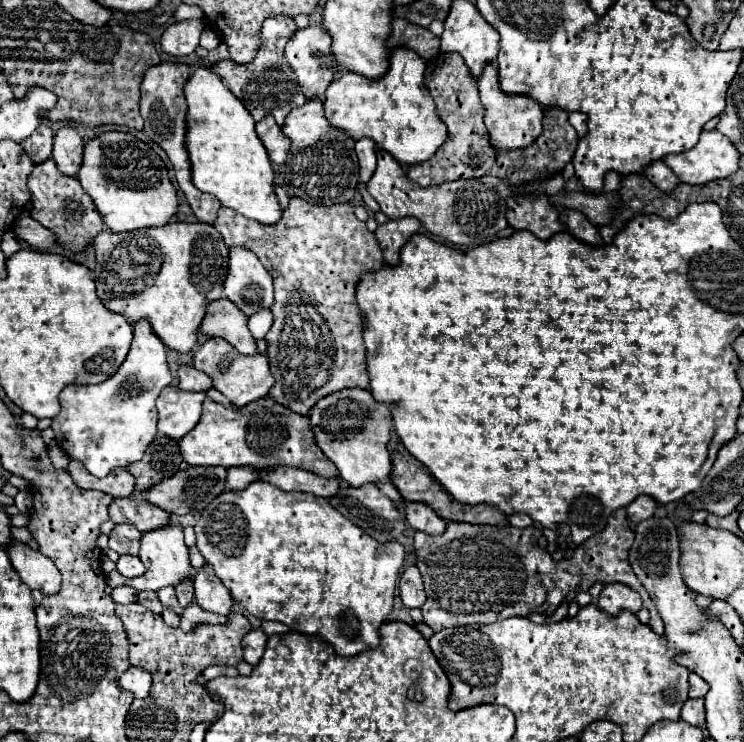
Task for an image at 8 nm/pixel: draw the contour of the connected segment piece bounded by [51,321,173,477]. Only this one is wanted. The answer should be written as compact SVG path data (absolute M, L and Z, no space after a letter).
M139 321L123 365L109 379L97 385L67 385L59 393L61 411L51 425L57 445L71 459L81 461L95 477L105 477L117 467L139 461L157 435L155 399L171 379L167 347L151 333L147 321Z

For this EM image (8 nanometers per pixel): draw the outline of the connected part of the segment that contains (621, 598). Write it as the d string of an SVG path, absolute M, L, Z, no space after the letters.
M611 583L601 589L597 607L609 615L619 615L621 611L637 613L641 609L641 597L637 591L623 583Z

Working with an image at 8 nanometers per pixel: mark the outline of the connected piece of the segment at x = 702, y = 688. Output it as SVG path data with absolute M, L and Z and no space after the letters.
M695 673L689 675L689 683L691 683L689 697L695 699L695 697L705 697L707 695L707 683L701 677L695 677Z

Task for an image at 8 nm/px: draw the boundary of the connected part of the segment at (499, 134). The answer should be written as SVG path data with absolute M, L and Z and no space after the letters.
M487 65L487 71L483 71L483 77L477 81L481 103L485 107L485 125L491 137L491 145L495 149L511 151L511 149L523 149L531 145L543 131L543 111L539 105L535 105L529 97L523 95L505 95L499 89L499 77L495 65Z

